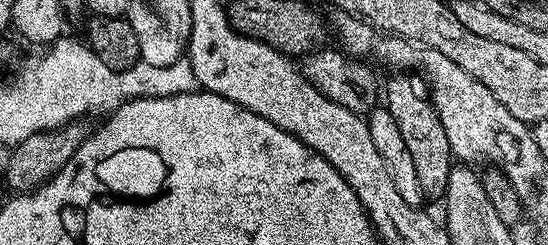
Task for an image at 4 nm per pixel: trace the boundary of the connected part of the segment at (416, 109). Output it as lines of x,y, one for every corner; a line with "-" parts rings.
395,73
390,77
392,79
388,81
387,87
385,83
385,106
393,121
397,121
397,130
409,148
409,157
413,157
417,185
421,185
428,200
442,200
453,168
453,156
445,125
441,125
437,109
431,103
427,82
418,73

